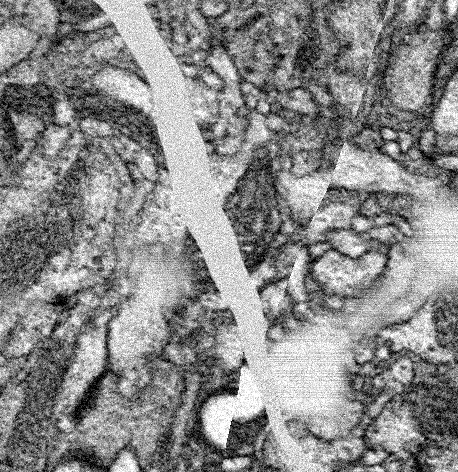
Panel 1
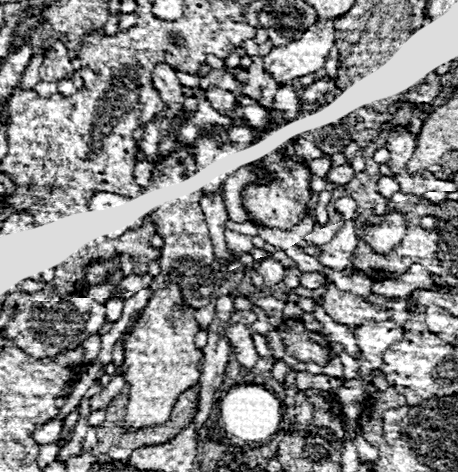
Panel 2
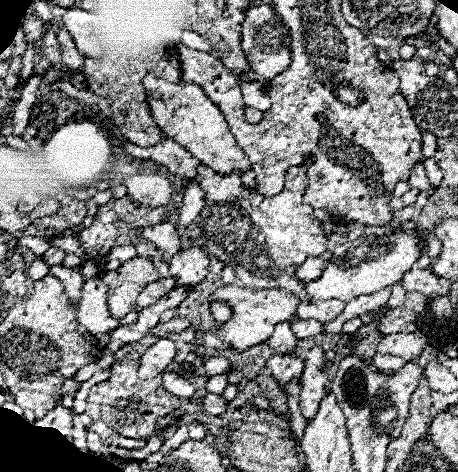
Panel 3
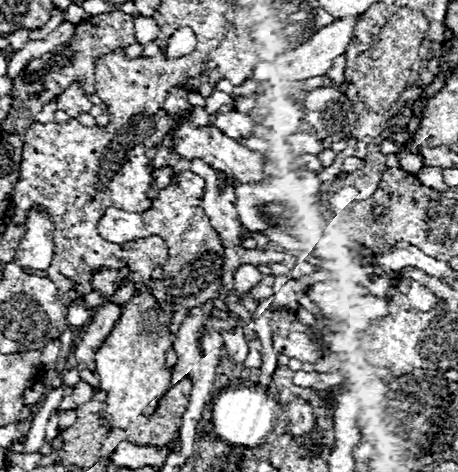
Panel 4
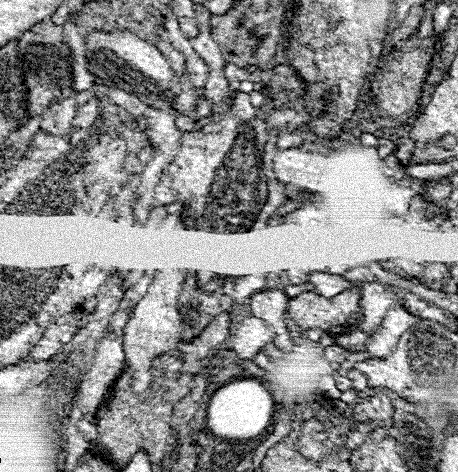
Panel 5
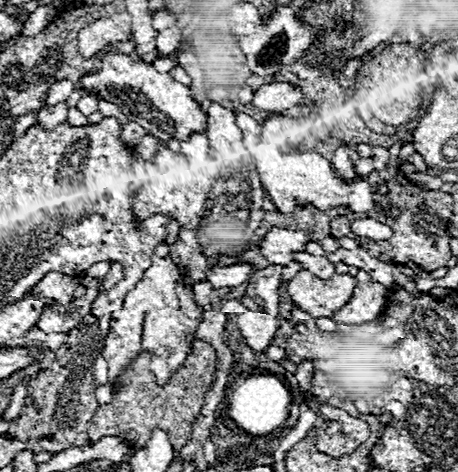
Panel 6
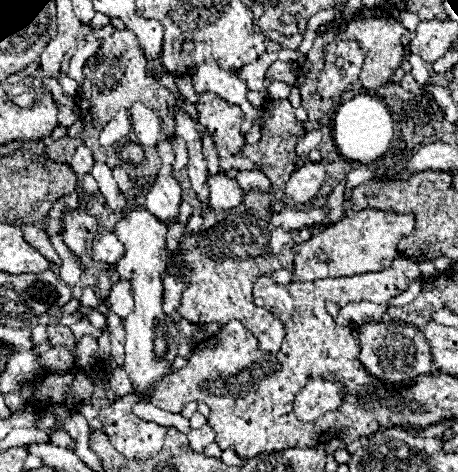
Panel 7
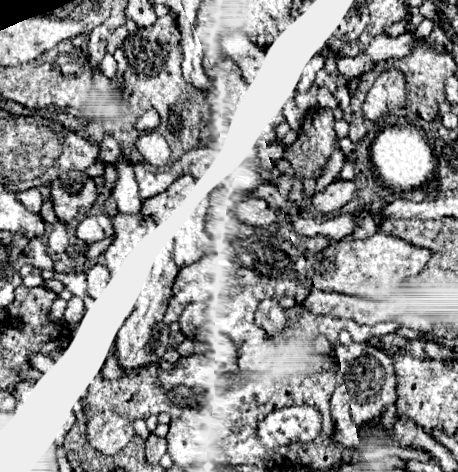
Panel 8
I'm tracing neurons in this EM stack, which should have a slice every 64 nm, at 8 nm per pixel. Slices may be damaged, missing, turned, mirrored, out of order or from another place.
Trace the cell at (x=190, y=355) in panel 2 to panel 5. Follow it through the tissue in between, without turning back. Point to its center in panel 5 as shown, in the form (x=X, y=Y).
(x=153, y=328)

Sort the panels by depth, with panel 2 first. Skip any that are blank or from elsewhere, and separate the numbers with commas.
2, 4, 8, 7, 3, 6, 1, 5

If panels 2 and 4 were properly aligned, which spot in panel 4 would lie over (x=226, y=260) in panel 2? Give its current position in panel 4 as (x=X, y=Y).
(x=230, y=265)

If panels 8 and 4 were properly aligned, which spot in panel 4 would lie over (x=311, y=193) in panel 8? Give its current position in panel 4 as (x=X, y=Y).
(x=228, y=330)

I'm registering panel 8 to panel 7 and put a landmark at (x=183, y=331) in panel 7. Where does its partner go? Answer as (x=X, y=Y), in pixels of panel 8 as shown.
(x=174, y=342)

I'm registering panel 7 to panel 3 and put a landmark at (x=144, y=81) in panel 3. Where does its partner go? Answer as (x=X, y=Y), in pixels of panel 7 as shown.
(x=405, y=218)

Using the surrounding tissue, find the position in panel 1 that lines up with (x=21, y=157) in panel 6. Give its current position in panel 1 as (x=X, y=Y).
(x=30, y=174)

